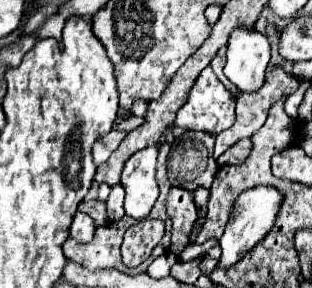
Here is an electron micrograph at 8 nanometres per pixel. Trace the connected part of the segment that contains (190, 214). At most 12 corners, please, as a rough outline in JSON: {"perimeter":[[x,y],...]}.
{"perimeter":[[172,187],[170,251],[180,255],[198,217],[192,193]]}

